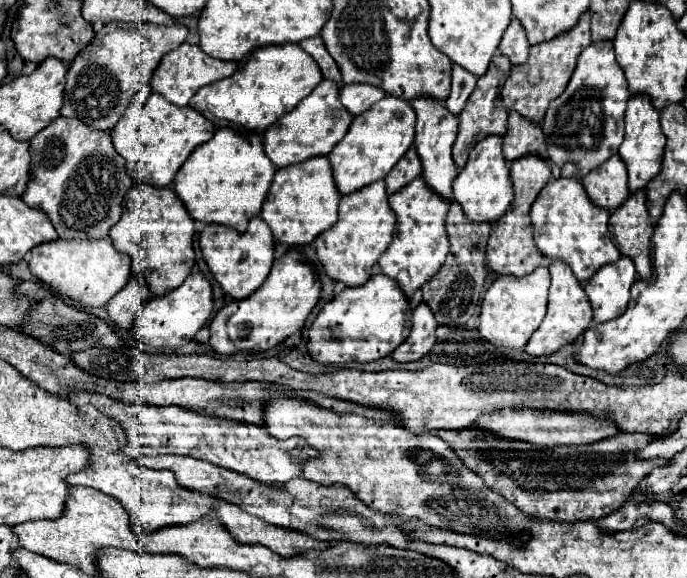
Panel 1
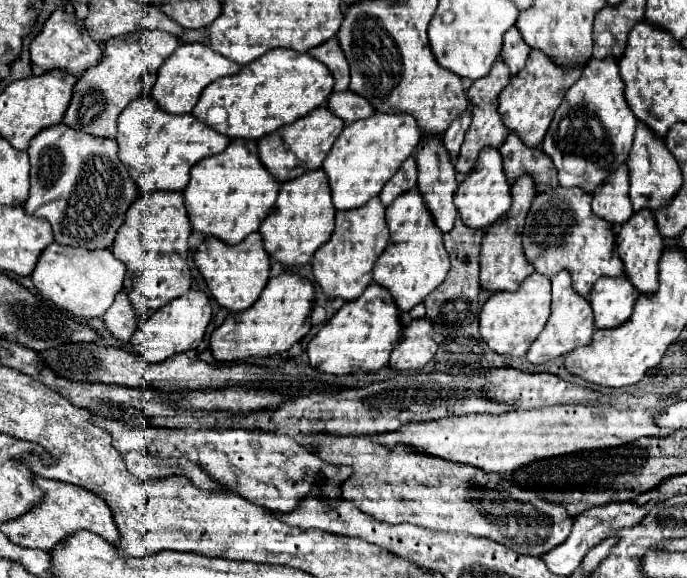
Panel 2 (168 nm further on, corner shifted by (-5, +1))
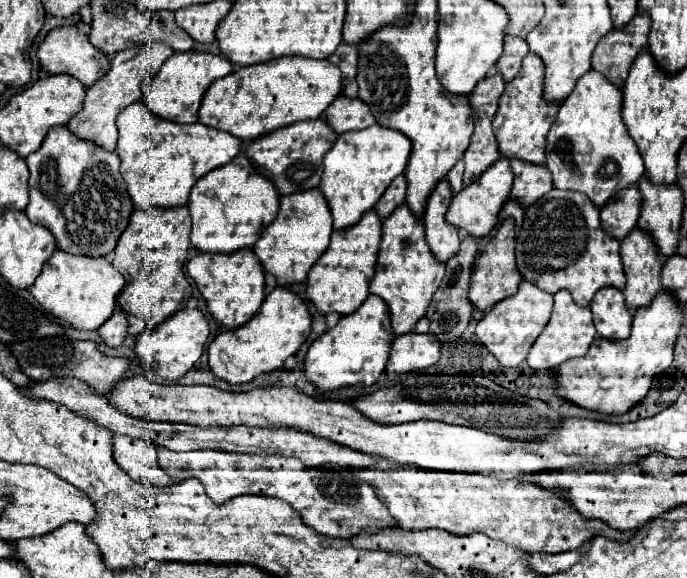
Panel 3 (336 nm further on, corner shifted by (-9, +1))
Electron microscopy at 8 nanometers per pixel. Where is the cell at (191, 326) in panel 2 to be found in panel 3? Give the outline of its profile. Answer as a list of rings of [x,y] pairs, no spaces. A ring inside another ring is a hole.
[[[182,308],[174,316],[158,324],[154,330],[142,332],[140,336],[136,336],[134,352],[138,354],[142,364],[156,370],[164,380],[178,380],[200,360],[208,334],[210,334],[210,328],[208,328],[206,316],[198,308]],[[168,372],[176,372],[176,374],[168,374]]]

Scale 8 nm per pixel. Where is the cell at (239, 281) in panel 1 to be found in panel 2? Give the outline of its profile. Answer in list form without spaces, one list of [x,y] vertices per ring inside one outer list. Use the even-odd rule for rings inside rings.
[[[258,232],[250,234],[238,246],[224,246],[218,244],[218,240],[204,240],[204,244],[200,244],[194,252],[194,264],[206,280],[214,300],[228,312],[244,312],[250,308],[258,300],[270,276],[270,258],[262,248],[262,236],[258,236]]]

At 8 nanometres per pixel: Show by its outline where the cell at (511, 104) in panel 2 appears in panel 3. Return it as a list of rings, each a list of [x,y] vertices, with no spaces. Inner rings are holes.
[[[528,52],[522,62],[520,74],[506,84],[504,94],[500,96],[498,112],[494,118],[494,134],[504,156],[514,156],[532,164],[546,162],[546,132],[556,120],[558,102],[548,102],[544,98],[544,62],[538,54]]]

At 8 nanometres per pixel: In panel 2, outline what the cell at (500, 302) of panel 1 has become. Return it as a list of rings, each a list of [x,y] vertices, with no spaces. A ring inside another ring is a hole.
[[[534,272],[520,284],[516,292],[496,292],[486,300],[478,314],[480,336],[496,354],[518,358],[528,352],[530,344],[542,332],[548,316],[550,316],[550,280]]]

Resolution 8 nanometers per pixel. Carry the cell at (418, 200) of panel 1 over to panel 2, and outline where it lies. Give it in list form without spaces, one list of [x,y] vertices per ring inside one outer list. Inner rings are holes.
[[[416,190],[398,196],[386,208],[386,224],[390,230],[390,244],[374,264],[374,284],[382,284],[394,296],[394,304],[400,312],[408,312],[442,284],[450,268],[448,252],[444,250],[442,232],[432,224],[432,216]]]

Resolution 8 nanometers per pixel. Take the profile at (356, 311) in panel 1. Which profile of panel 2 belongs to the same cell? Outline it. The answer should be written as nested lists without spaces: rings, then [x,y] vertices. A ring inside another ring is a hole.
[[[372,284],[358,300],[346,302],[308,342],[308,364],[320,372],[334,376],[354,374],[358,368],[364,372],[376,372],[388,364],[400,330],[400,312],[392,302],[390,292],[378,284]]]

